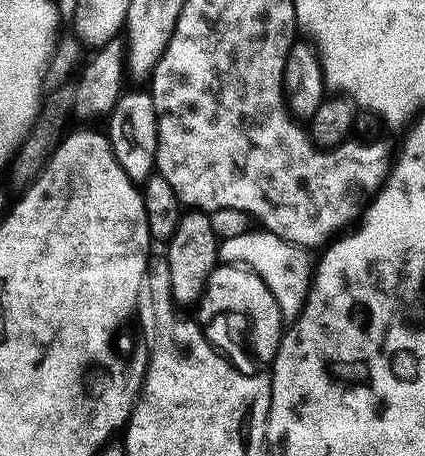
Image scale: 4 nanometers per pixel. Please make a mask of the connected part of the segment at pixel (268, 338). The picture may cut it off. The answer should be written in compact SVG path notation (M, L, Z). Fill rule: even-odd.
M223 264L214 268L213 274L206 282L196 311L198 311L197 321L204 326L218 315L236 316L234 314L238 314L248 318L248 340L246 339L246 342L252 356L259 363L271 363L275 354L278 353L279 343L284 335L284 321L276 298L273 298L272 292L268 290L268 286L264 285L263 280L250 269L239 265Z

